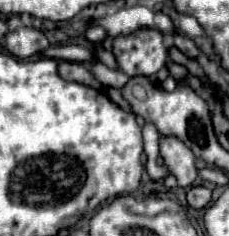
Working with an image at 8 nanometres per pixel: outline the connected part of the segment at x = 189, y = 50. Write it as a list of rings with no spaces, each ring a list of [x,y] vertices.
[[[175,32],[175,36],[173,36],[173,46],[179,48],[187,58],[193,58],[193,60],[197,60],[201,54],[201,50],[195,46],[195,42],[191,38],[179,34],[179,32]]]

